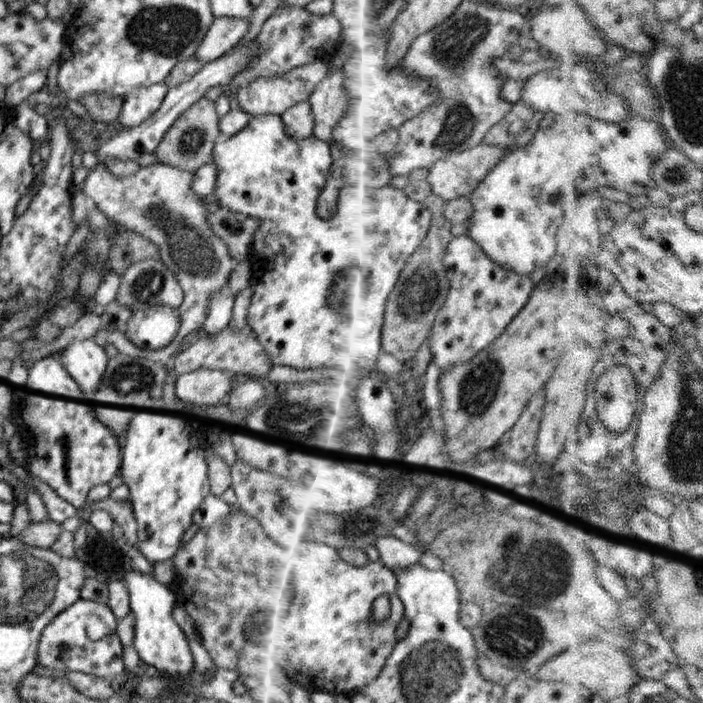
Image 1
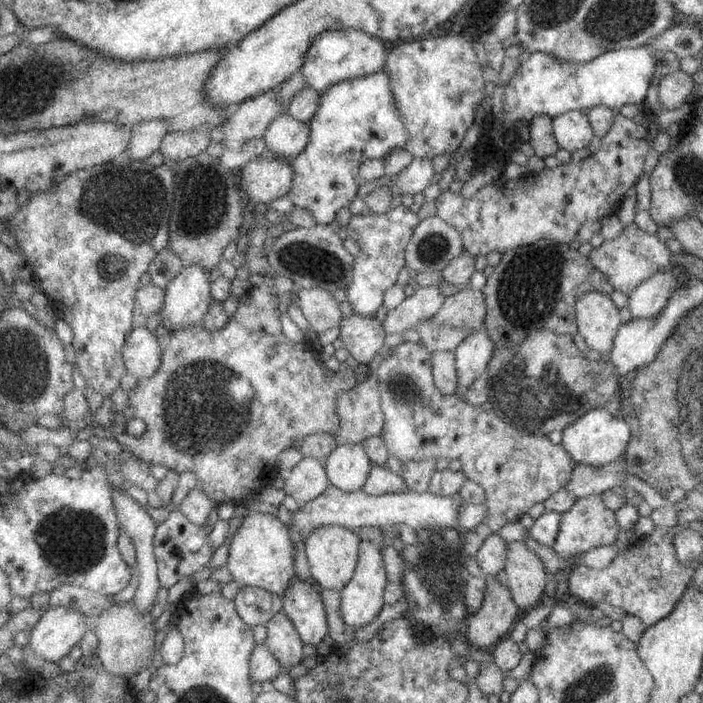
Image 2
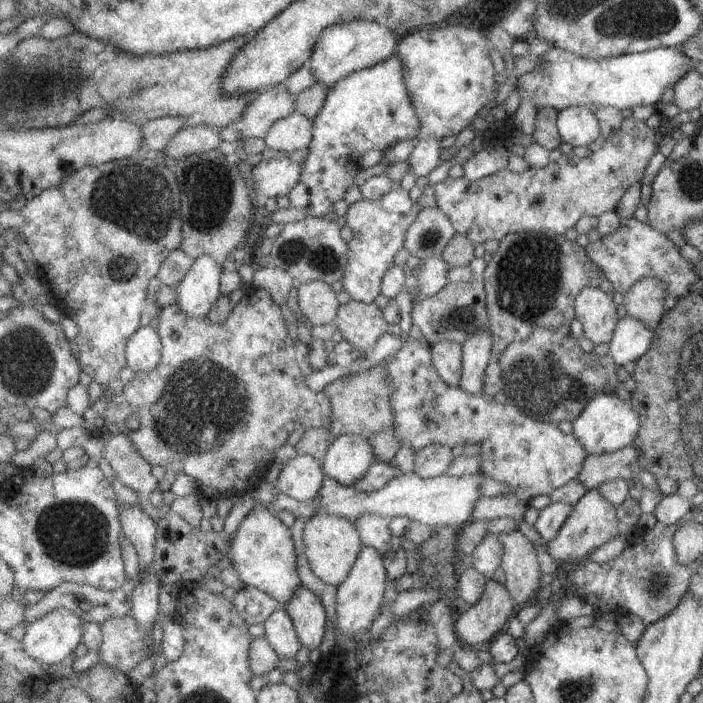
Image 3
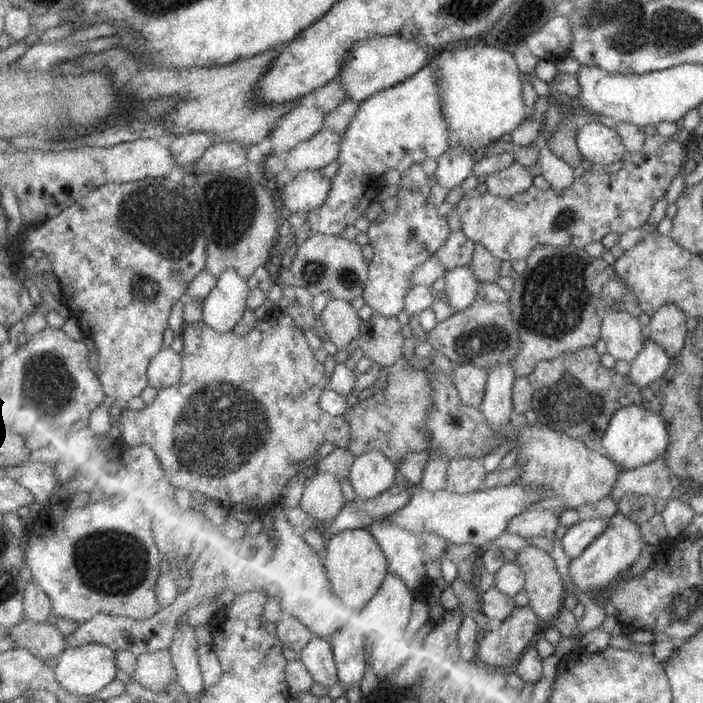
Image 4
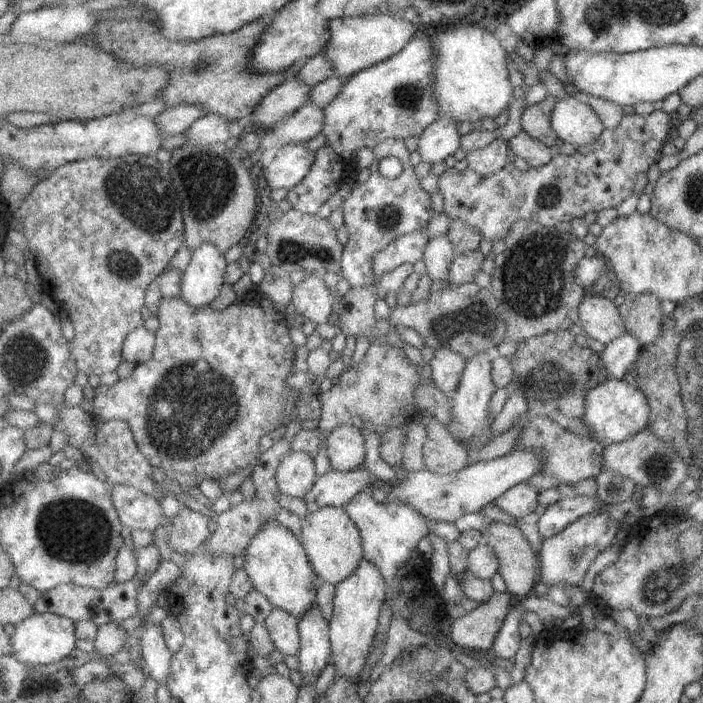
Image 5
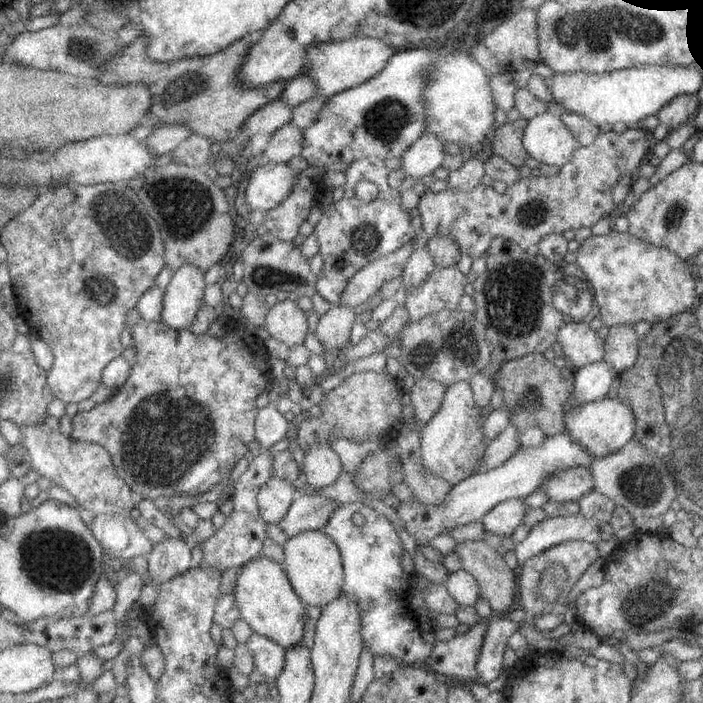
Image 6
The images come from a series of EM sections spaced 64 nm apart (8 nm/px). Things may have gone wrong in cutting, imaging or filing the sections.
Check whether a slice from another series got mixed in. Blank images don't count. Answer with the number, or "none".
1

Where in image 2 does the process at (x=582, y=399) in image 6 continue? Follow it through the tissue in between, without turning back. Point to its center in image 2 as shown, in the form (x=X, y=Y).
(x=636, y=345)

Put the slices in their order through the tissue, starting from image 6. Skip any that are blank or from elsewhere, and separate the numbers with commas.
6, 5, 4, 3, 2

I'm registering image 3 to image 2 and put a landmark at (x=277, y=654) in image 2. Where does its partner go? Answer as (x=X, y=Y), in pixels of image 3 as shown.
(x=276, y=652)

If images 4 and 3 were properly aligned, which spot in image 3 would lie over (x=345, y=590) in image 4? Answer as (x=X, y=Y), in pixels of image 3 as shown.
(x=321, y=568)

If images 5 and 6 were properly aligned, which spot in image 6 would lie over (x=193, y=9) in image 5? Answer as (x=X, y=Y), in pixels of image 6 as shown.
(x=167, y=36)

